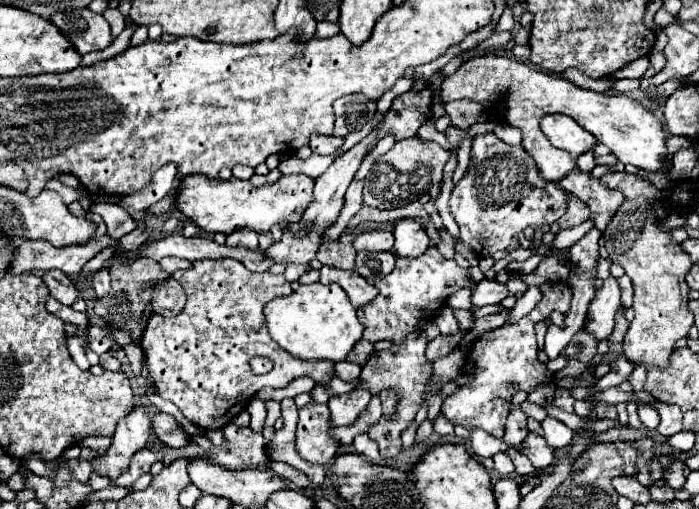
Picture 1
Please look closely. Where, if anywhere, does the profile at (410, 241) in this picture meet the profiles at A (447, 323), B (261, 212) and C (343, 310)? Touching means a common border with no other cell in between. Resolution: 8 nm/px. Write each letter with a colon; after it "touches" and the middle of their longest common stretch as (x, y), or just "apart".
A: apart
B: apart
C: apart

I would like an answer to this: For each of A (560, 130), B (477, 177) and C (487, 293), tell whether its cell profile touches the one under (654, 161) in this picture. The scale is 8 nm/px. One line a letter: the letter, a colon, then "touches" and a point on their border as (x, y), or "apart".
A: touches (574, 121)
B: touches (536, 167)
C: apart

